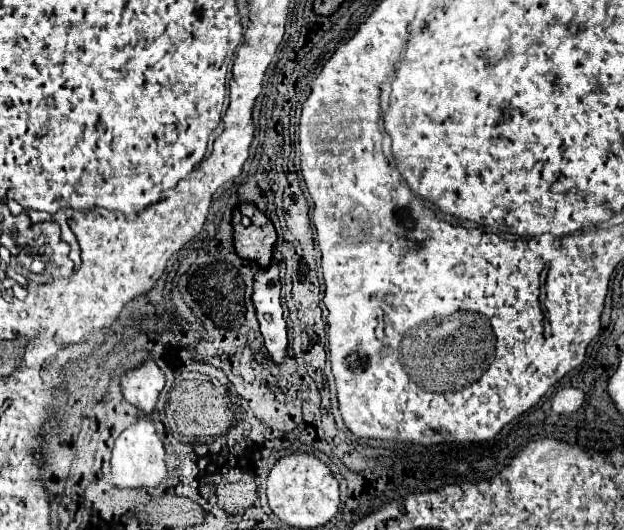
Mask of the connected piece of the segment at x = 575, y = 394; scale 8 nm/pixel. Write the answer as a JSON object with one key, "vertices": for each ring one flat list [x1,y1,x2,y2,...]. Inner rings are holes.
{"vertices":[[577,387,559,389,553,397,553,411,555,413,573,413,583,403,583,391]]}

